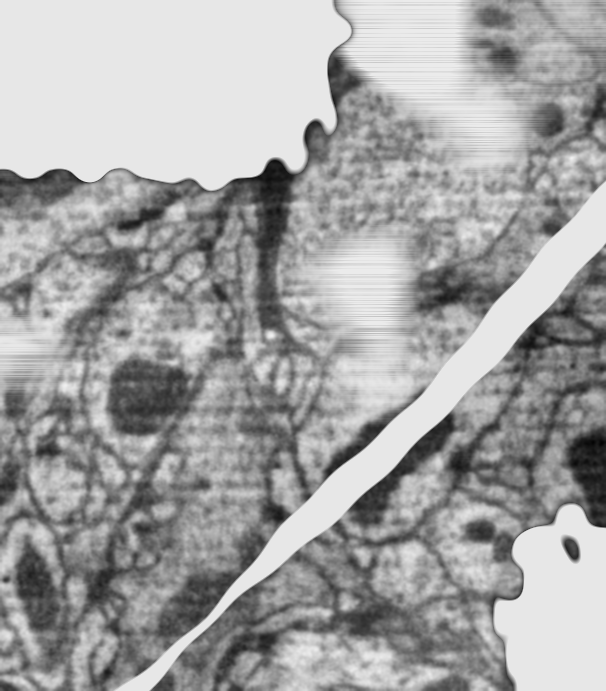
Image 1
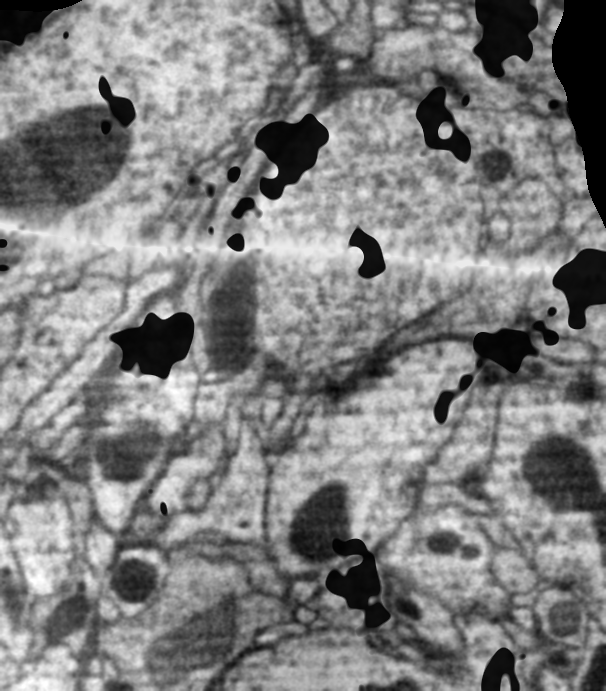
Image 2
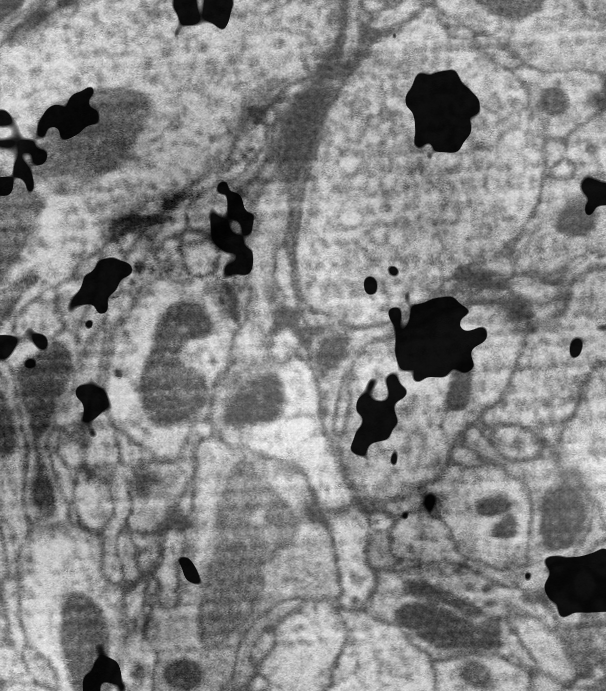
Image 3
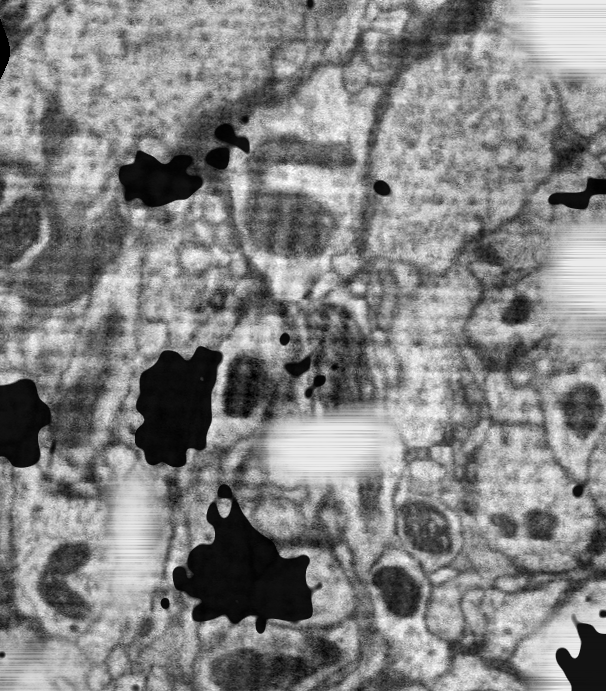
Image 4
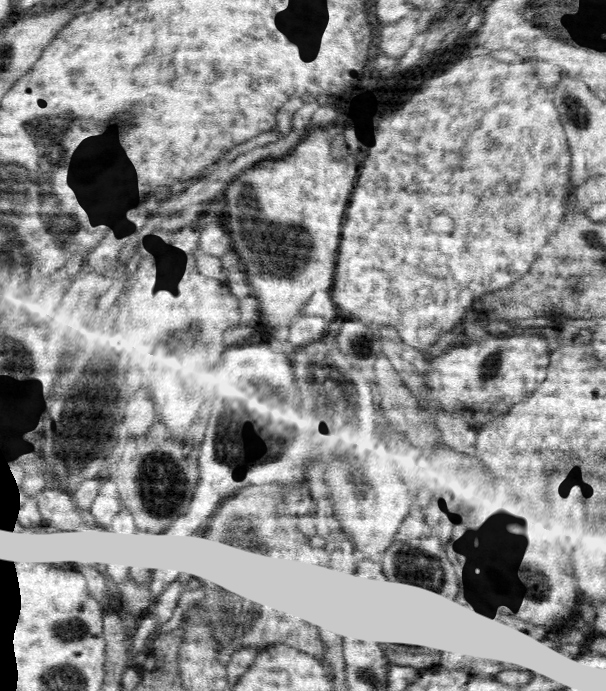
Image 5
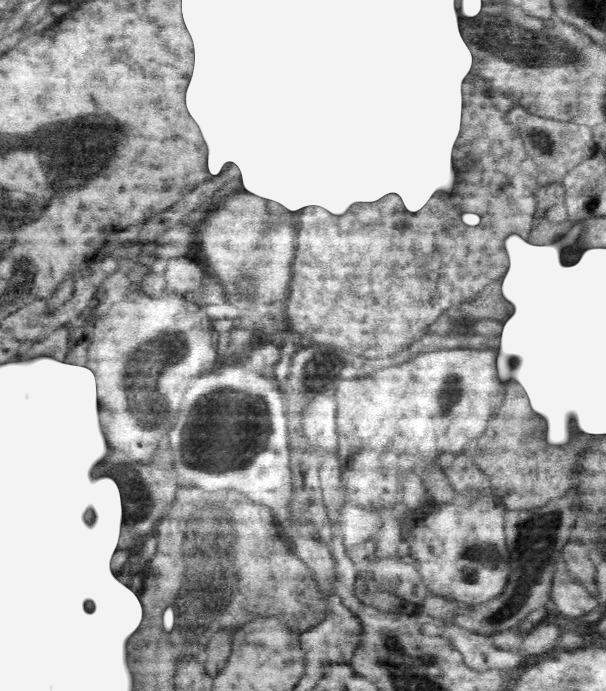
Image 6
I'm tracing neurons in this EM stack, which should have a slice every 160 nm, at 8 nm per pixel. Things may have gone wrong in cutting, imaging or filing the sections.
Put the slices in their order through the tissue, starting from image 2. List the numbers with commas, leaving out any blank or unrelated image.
2, 1, 3, 6, 5, 4

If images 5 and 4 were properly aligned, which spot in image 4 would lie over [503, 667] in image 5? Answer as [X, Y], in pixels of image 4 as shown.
[523, 578]

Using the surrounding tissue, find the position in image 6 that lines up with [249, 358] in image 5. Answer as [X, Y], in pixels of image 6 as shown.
[216, 370]

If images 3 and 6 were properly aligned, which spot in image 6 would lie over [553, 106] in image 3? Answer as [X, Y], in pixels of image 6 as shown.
[552, 160]

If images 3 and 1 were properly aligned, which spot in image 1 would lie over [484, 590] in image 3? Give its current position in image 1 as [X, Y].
[475, 616]

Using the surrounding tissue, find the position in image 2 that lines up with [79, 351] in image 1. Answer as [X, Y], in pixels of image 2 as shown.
[53, 395]

